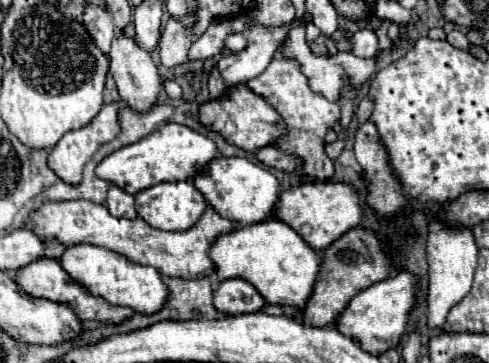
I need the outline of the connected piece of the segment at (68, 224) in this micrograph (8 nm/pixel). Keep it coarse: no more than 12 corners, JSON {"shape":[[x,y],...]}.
{"shape":[[45,200],[25,228],[103,246],[157,270],[213,272],[207,252],[233,224],[211,206],[163,232],[87,200]]}

